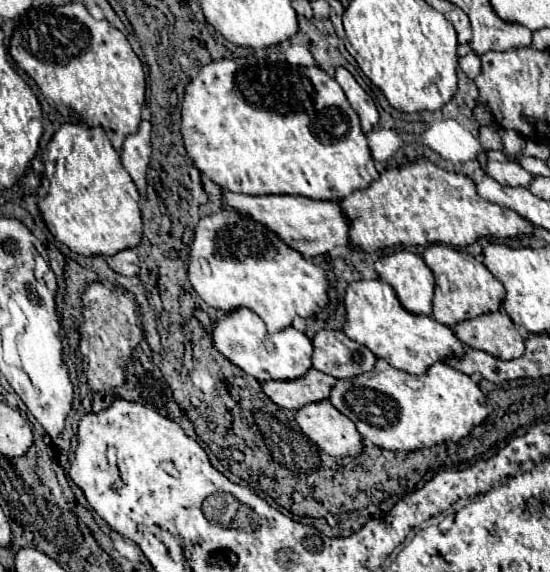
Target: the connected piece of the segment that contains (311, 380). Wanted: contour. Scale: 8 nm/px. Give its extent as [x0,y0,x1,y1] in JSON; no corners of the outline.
[261,369,337,411]

